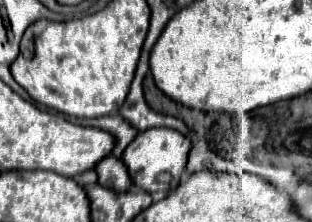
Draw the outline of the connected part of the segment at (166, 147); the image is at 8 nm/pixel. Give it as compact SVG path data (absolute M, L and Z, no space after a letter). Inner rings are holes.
M154 127L154 129L140 131L132 139L132 143L122 153L122 161L136 187L140 187L148 193L154 193L154 191L168 193L174 187L178 187L178 183L180 183L180 177L186 169L188 151L190 151L190 141L182 133L178 133L174 129L166 129L166 127L158 127L158 129Z

